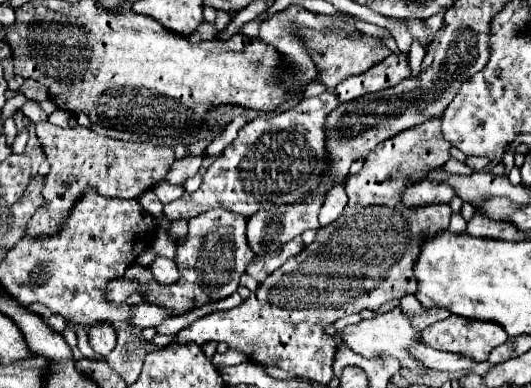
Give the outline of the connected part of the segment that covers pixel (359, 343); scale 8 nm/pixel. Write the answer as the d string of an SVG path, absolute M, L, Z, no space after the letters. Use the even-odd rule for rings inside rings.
M399 307L391 309L389 313L381 313L373 319L365 319L365 321L359 321L357 325L349 325L343 333L337 333L335 339L343 341L345 345L349 345L353 351L365 355L365 357L375 357L379 353L387 353L387 355L393 355L395 359L399 359L399 363L403 367L409 367L411 371L423 371L423 365L419 361L415 361L407 347L411 347L413 343L417 343L417 331L411 327L411 321L407 315L401 313Z

